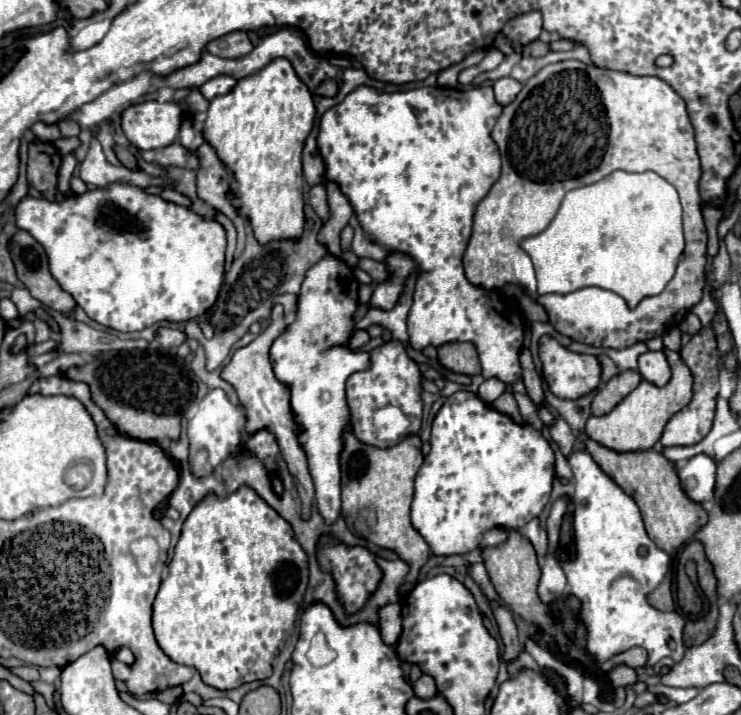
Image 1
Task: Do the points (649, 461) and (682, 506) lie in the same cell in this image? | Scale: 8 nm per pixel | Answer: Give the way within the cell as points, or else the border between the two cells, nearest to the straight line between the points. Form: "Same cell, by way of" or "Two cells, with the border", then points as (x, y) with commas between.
Same cell, by way of (670, 482)

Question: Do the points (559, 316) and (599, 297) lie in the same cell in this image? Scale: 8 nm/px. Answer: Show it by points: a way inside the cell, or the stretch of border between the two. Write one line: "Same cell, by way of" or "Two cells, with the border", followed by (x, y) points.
Same cell, by way of (579, 312)

